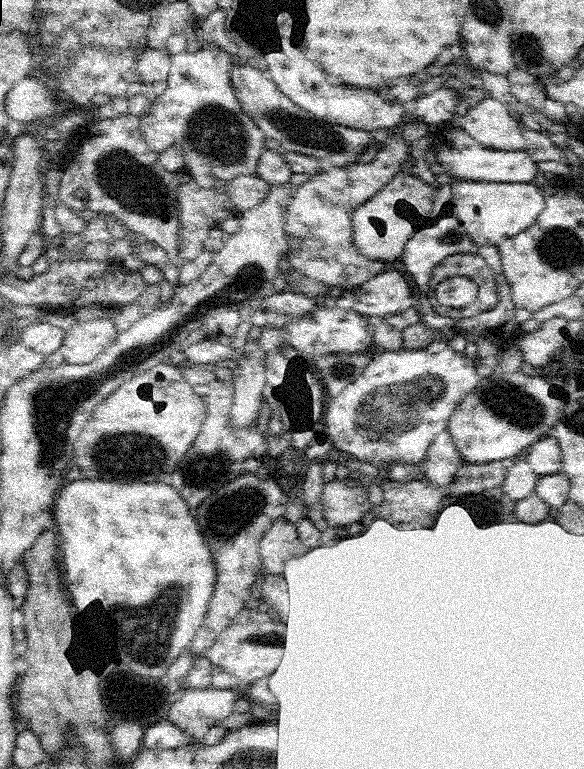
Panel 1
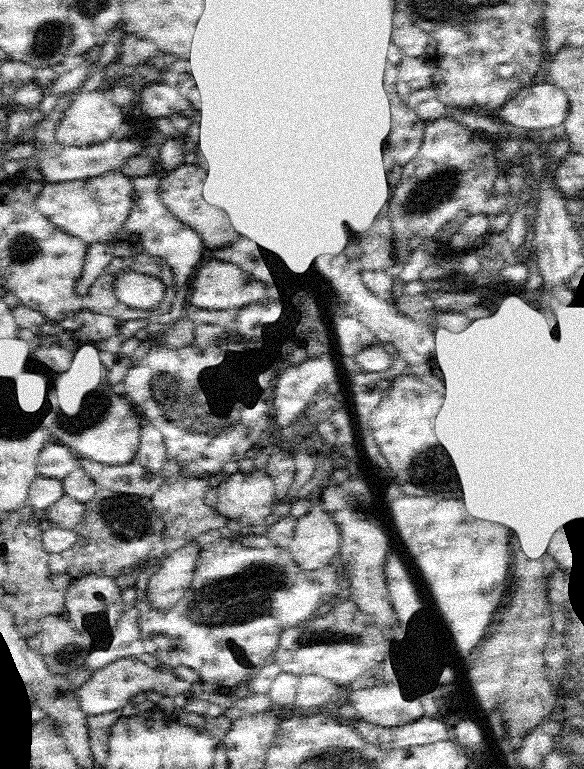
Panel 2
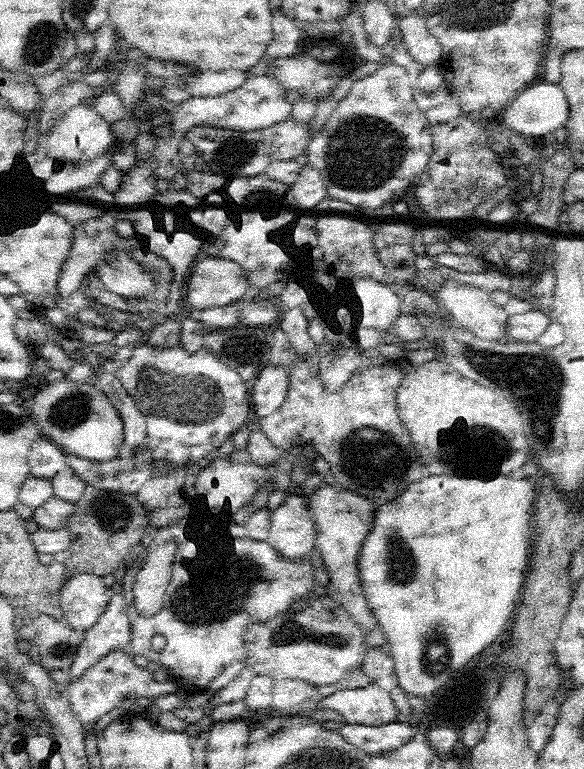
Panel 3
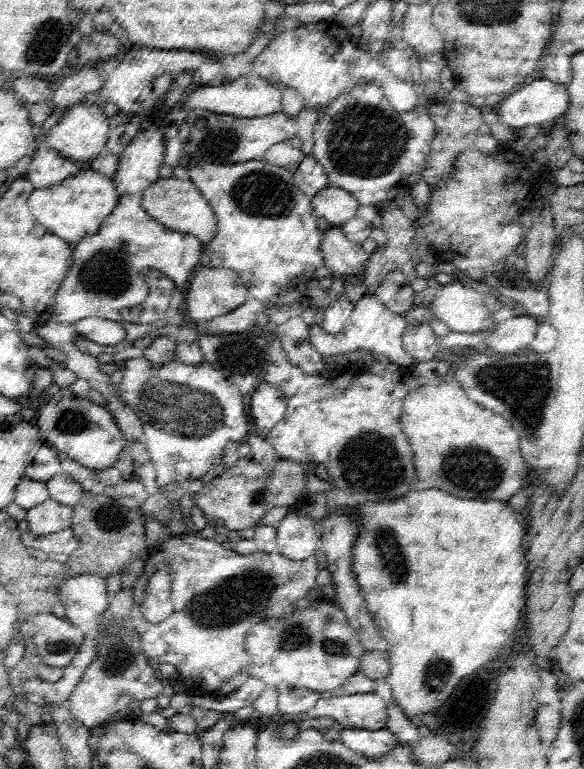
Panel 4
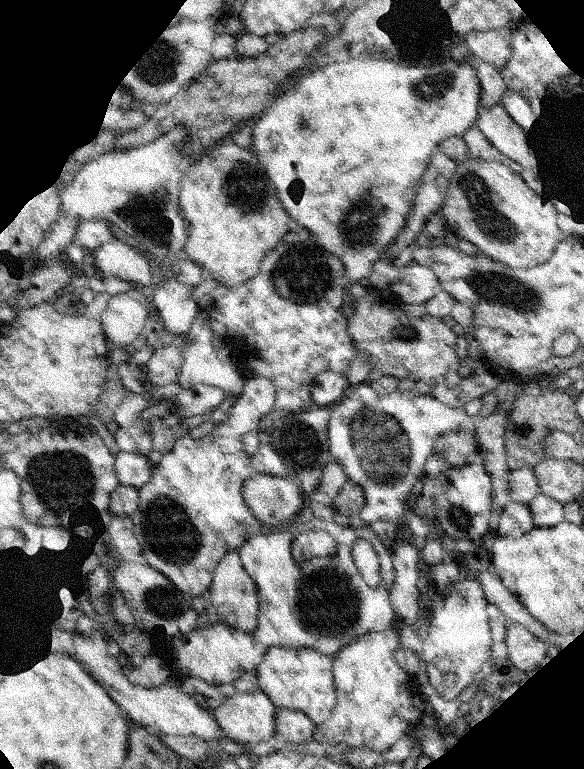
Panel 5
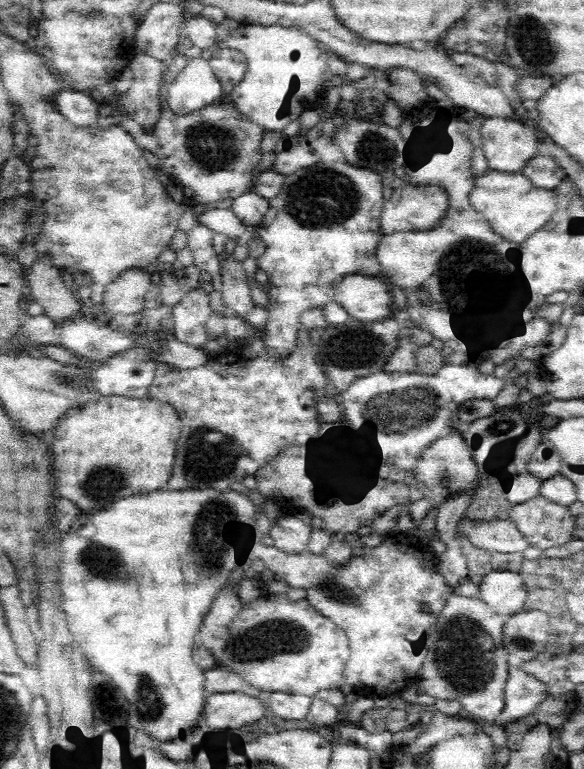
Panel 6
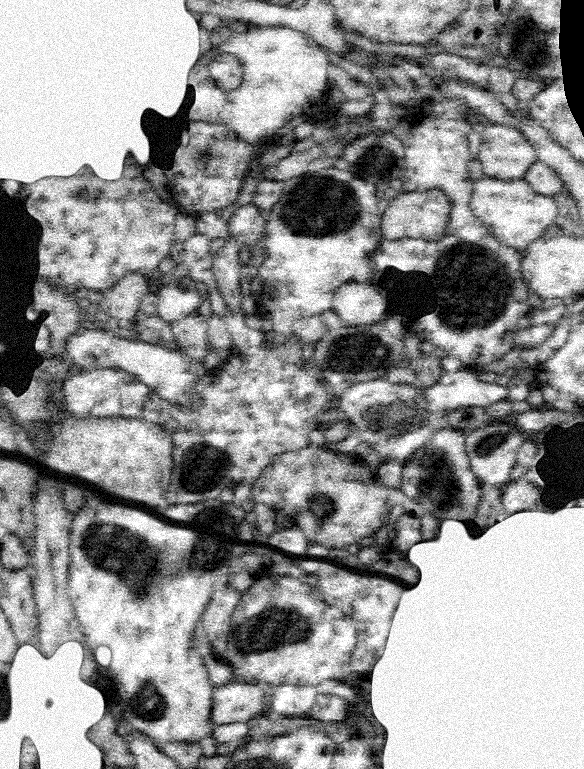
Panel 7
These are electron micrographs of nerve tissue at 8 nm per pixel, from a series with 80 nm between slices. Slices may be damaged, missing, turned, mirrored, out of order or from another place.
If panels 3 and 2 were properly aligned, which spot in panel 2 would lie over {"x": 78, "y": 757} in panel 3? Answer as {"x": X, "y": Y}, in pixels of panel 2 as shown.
{"x": 86, "y": 754}

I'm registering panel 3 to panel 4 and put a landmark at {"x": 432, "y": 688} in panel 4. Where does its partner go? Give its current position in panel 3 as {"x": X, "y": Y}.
{"x": 433, "y": 682}

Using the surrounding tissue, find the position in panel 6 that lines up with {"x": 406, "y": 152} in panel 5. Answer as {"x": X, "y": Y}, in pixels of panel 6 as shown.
{"x": 180, "y": 620}

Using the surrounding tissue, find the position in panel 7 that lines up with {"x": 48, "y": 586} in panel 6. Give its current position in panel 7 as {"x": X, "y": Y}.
{"x": 53, "y": 573}

